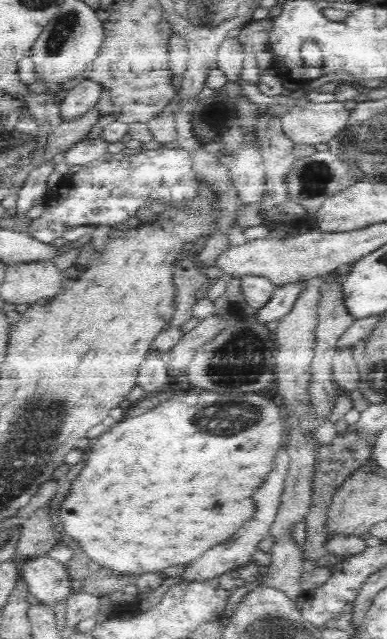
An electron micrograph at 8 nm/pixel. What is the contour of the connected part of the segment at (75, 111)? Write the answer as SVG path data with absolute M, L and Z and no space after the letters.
M84 79L69 90L60 104L60 118L69 121L86 114L86 110L96 106L103 87L101 84Z

